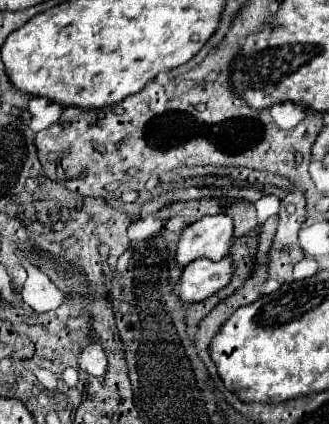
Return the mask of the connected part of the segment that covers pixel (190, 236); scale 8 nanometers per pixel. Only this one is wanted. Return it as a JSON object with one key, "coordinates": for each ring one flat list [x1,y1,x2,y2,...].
{"coordinates":[[226,215,202,217,196,223,190,223,176,245,176,263,186,267,188,263,208,257,210,261,220,261,230,247,232,239,232,219]]}

